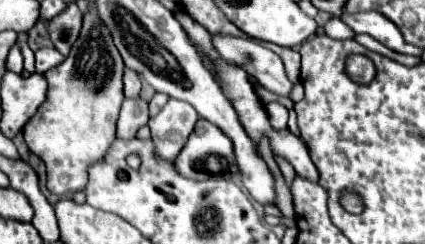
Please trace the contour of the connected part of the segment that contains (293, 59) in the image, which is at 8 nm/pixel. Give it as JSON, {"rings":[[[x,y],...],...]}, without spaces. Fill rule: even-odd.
{"rings":[[[265,42],[266,47],[270,47],[272,51],[276,51],[286,67],[286,75],[292,83],[296,83],[300,79],[300,53],[296,49],[286,49],[273,43]]]}

